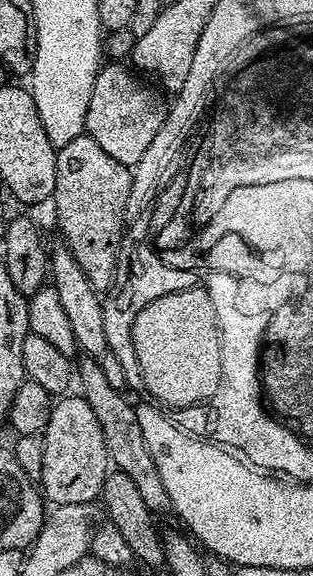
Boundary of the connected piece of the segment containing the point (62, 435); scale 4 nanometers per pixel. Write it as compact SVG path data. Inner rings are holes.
M75 395L53 403L50 419L42 433L46 449L38 482L43 497L55 507L95 501L110 471L108 451L98 418L83 395Z

